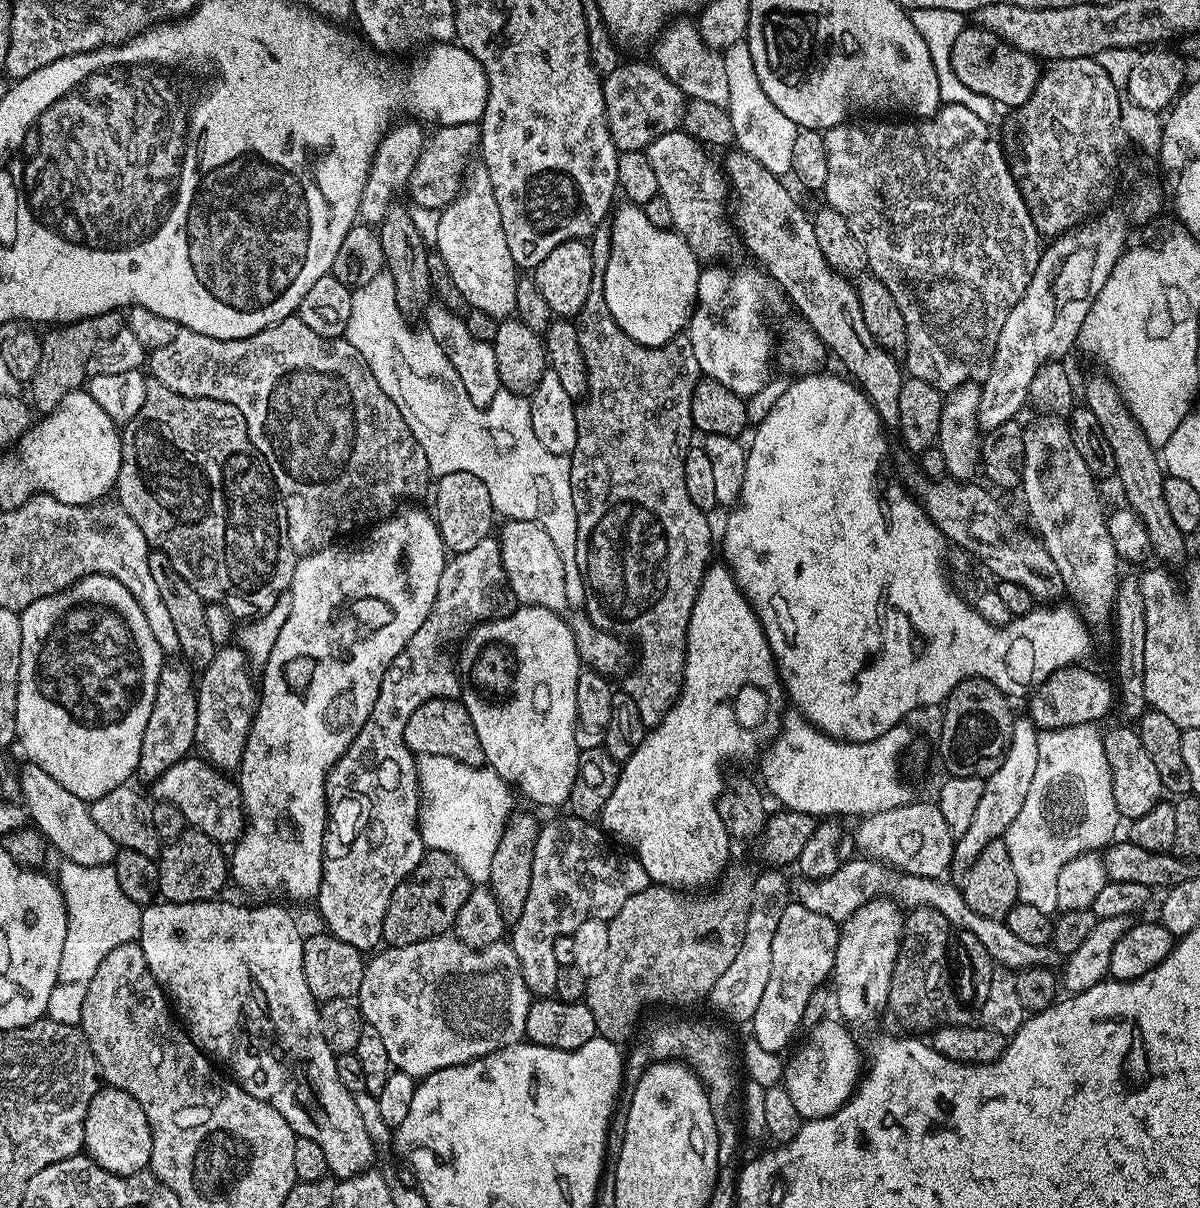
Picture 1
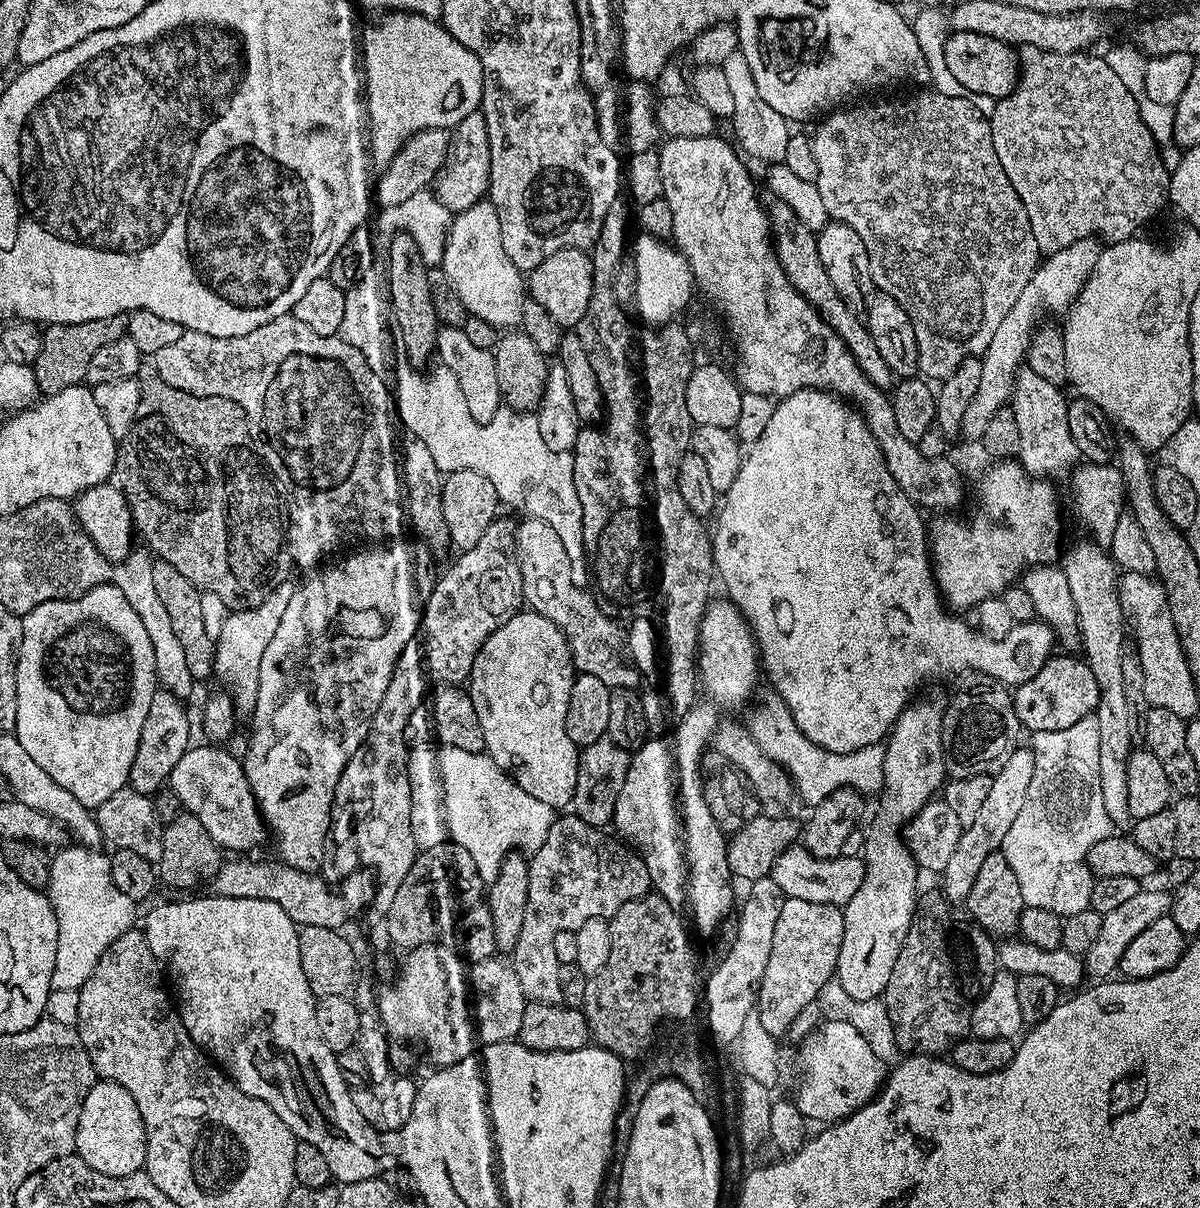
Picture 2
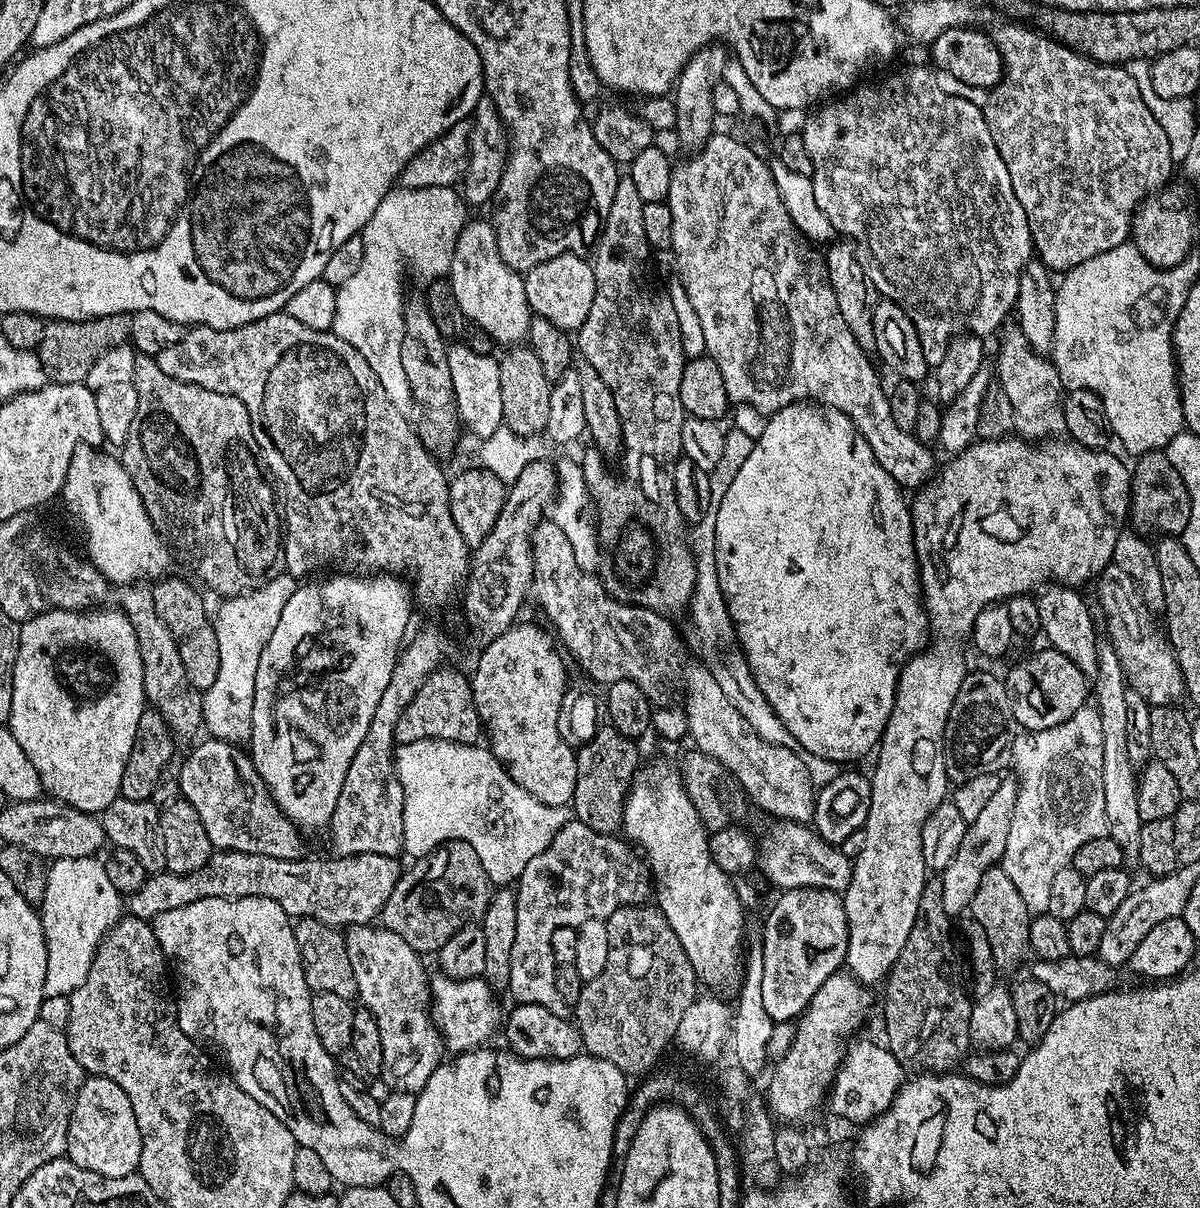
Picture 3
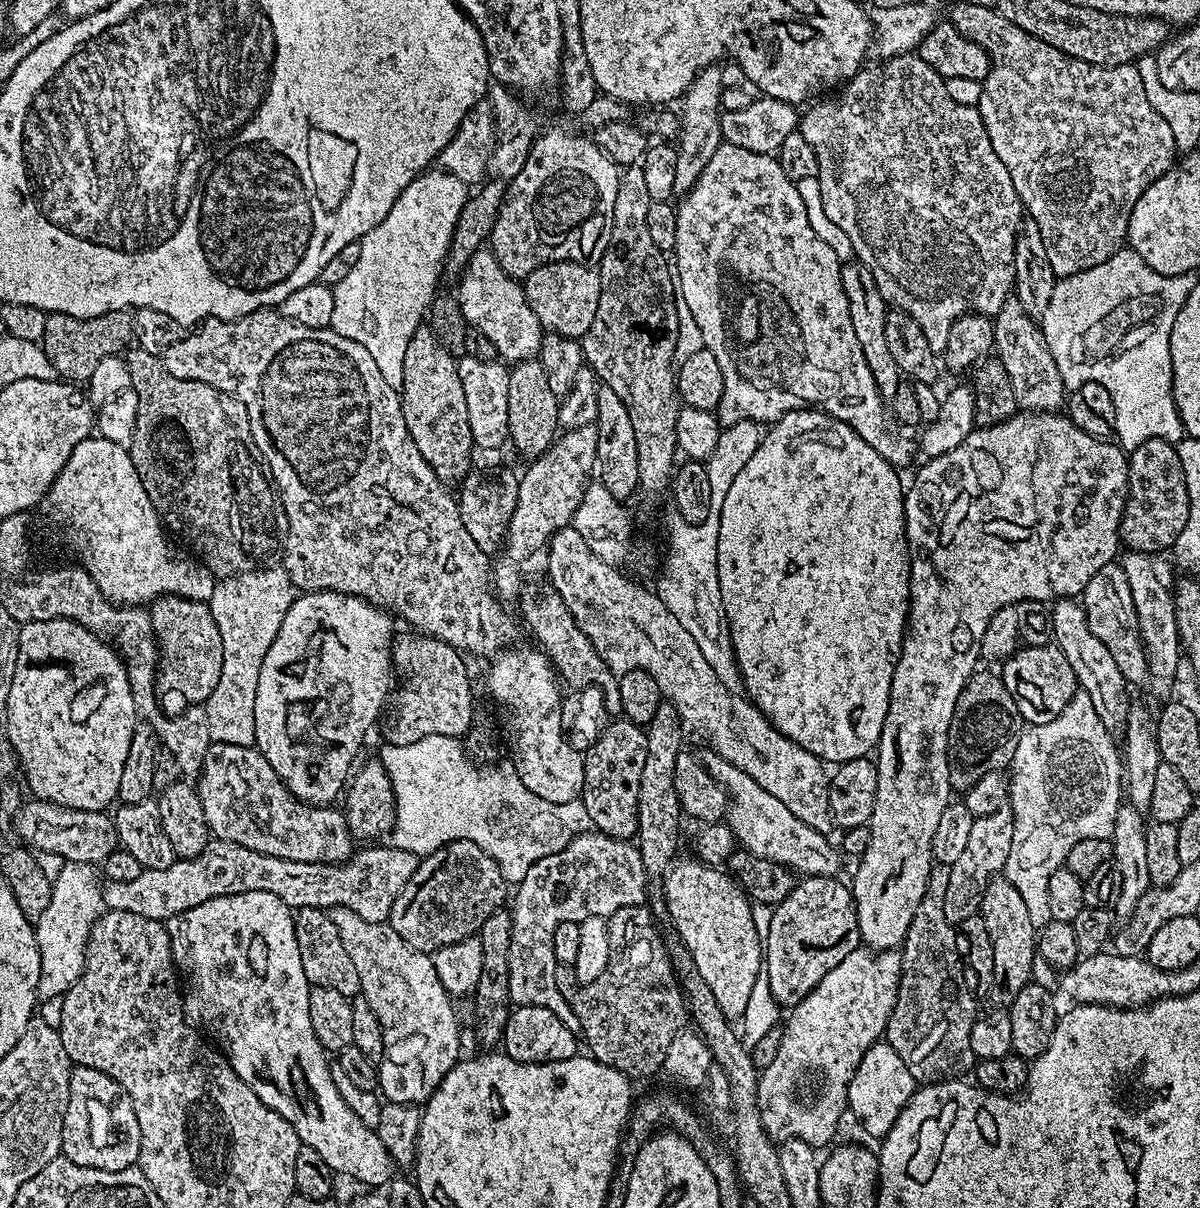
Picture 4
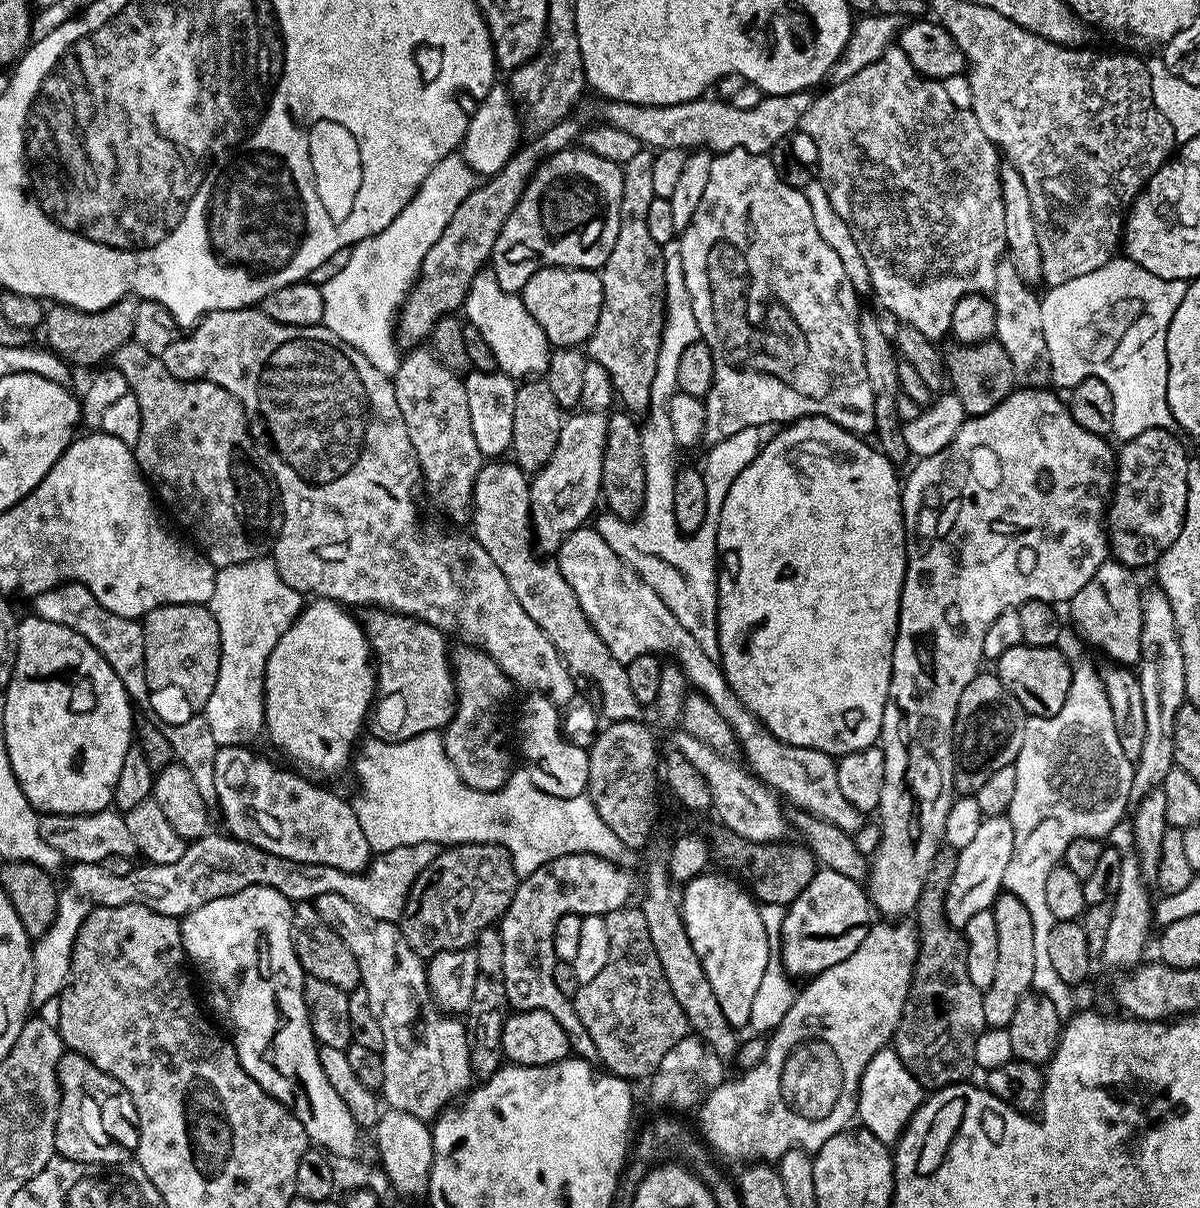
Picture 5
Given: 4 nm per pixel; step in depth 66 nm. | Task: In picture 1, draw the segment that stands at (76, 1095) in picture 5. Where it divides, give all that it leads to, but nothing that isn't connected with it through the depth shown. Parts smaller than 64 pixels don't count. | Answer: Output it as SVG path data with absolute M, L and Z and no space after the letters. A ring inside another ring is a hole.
M101 1087L90 1102L90 1110L86 1110L84 1148L94 1163L115 1176L132 1176L145 1171L152 1162L152 1131L146 1114L142 1114L142 1106L122 1090Z

